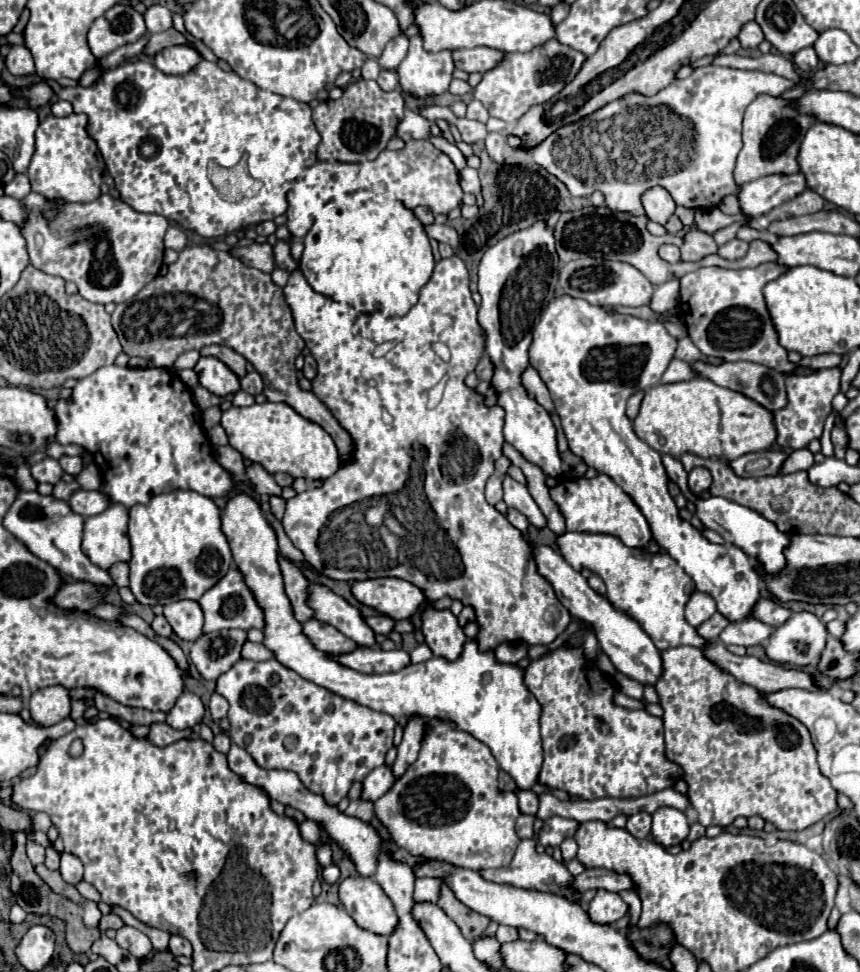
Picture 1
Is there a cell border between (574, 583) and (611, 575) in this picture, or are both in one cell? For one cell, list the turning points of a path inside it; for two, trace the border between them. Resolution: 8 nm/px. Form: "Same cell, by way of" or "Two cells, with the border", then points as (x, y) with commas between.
Two cells, with the border (558, 551), (562, 554), (562, 557), (564, 557), (564, 559), (566, 559), (566, 561), (576, 571), (580, 572)

